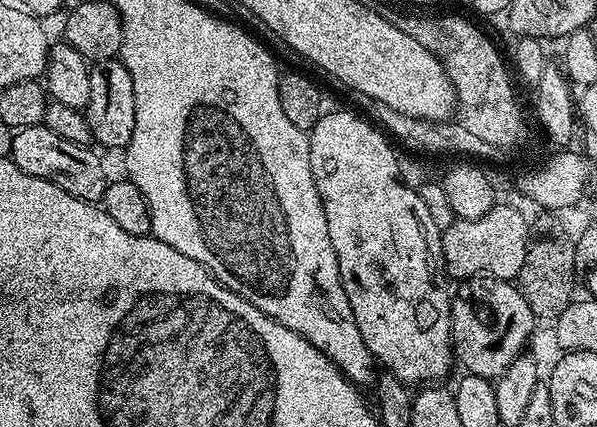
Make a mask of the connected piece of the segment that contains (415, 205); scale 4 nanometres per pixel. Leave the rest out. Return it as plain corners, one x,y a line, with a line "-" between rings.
347,110
320,113
317,124
309,131
309,141
311,171
325,208
329,240
333,244
341,284
365,348
369,348
372,359
384,371
404,384
438,383
443,380
439,378
446,376
451,362
453,366
451,298
443,287
444,275
436,251
435,254
431,251
433,230
428,225
430,216
424,201
415,188
407,187
399,179
399,162
395,159
395,150
390,146
392,143
388,135
366,117
358,118

